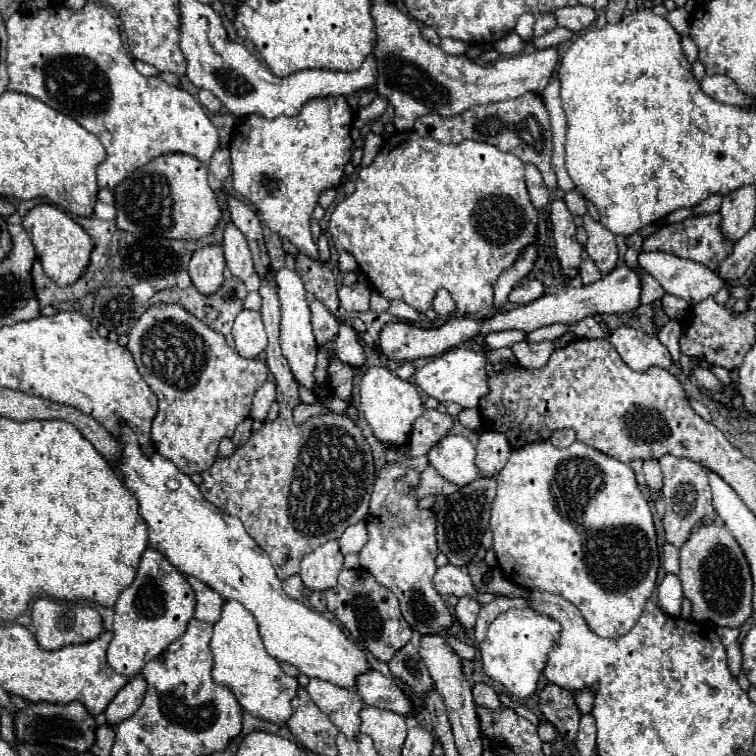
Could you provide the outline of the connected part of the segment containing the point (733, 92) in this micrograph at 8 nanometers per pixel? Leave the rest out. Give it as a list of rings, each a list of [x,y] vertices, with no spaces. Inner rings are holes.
[[[706,75],[706,77],[700,81],[700,89],[702,89],[708,97],[712,97],[712,99],[716,99],[716,101],[720,101],[720,103],[726,103],[726,105],[744,107],[744,105],[754,103],[750,97],[746,97],[744,93],[738,91],[736,83],[734,83],[728,75],[712,75],[712,77]]]

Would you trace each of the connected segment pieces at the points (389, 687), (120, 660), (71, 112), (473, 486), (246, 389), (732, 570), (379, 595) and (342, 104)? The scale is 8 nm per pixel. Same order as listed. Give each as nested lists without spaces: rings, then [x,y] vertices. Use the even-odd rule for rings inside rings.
[[[368,669],[366,673],[356,677],[356,691],[364,699],[366,705],[378,707],[378,709],[388,709],[400,715],[410,715],[412,713],[412,703],[410,699],[398,689],[398,685],[382,675],[380,671]]]
[[[148,547],[142,555],[134,583],[120,593],[114,605],[114,637],[106,651],[108,665],[128,679],[140,673],[148,661],[158,657],[172,641],[184,635],[194,607],[194,591],[184,575],[170,565],[162,553]]]
[[[88,1],[80,11],[58,5],[54,9],[42,9],[38,15],[14,13],[6,21],[6,33],[9,76],[7,89],[40,99],[52,109],[78,121],[84,129],[102,141],[108,157],[98,165],[100,187],[114,189],[120,181],[124,181],[124,177],[128,177],[128,173],[134,173],[148,161],[168,153],[186,153],[208,165],[212,153],[220,147],[217,127],[214,127],[206,111],[190,93],[186,93],[182,87],[168,85],[160,77],[144,77],[136,71],[132,57],[122,45],[118,23],[104,5]]]
[[[478,477],[476,481],[460,487],[438,505],[436,535],[438,551],[444,553],[450,565],[466,567],[478,553],[484,531],[490,527],[490,507],[496,497],[496,477]]]
[[[156,303],[156,305],[148,307],[148,309],[142,313],[142,317],[136,321],[136,325],[132,327],[132,331],[130,331],[130,335],[128,335],[128,345],[126,345],[126,347],[128,347],[128,351],[130,351],[132,357],[134,357],[134,363],[136,363],[136,367],[138,367],[138,373],[144,377],[144,381],[148,383],[148,387],[152,389],[152,393],[158,397],[158,411],[156,411],[156,417],[152,419],[152,435],[150,435],[156,451],[158,451],[162,457],[170,459],[170,461],[172,461],[182,473],[186,473],[186,475],[194,475],[194,473],[202,473],[202,471],[210,469],[212,461],[216,461],[218,443],[220,443],[224,437],[232,437],[234,431],[236,431],[236,427],[238,427],[244,419],[250,417],[252,397],[254,397],[256,389],[268,379],[268,367],[266,367],[266,363],[264,363],[262,359],[244,359],[244,357],[240,357],[236,349],[228,347],[226,339],[224,339],[220,333],[216,333],[214,329],[210,329],[208,325],[204,325],[200,319],[196,319],[192,313],[188,313],[184,307],[180,307],[180,305],[166,305],[166,303]]]
[[[722,521],[696,527],[680,547],[680,581],[692,601],[692,619],[712,621],[724,627],[740,627],[752,615],[752,575],[748,561]]]
[[[342,569],[338,575],[338,585],[326,591],[326,599],[328,611],[332,611],[336,619],[350,631],[350,635],[380,661],[388,663],[396,651],[400,651],[412,639],[412,629],[400,613],[396,595],[376,583],[366,569]]]
[[[344,97],[310,99],[300,115],[266,119],[248,115],[240,119],[230,141],[232,183],[258,211],[266,227],[288,237],[300,253],[318,259],[310,219],[324,189],[340,185],[344,167],[352,157],[352,109]]]

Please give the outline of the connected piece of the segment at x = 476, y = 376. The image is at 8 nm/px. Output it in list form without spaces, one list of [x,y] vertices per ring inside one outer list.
[[[450,349],[424,367],[416,369],[416,385],[430,397],[446,403],[458,403],[462,407],[478,407],[478,401],[488,393],[488,373],[486,373],[486,353],[472,349]]]

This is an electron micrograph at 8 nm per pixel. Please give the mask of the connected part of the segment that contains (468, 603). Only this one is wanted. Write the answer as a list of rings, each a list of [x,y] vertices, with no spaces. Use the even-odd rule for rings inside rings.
[[[460,597],[456,607],[454,607],[454,615],[456,615],[456,621],[464,627],[464,629],[472,629],[474,623],[476,623],[476,617],[478,617],[478,611],[480,611],[480,605],[476,599],[472,597]]]

